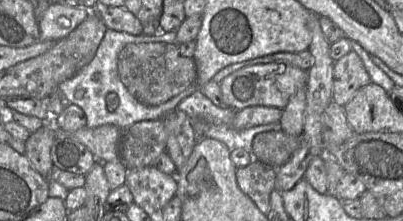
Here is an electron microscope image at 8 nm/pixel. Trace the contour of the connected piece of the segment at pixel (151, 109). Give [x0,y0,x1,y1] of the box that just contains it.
[58,29,200,129]

